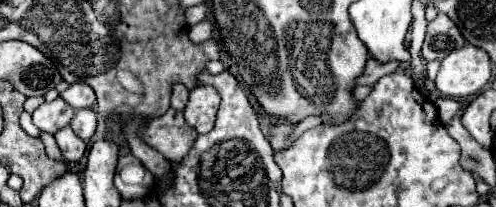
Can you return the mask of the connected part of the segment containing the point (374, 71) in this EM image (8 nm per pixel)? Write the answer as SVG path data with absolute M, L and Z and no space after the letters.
M370 57L366 63L364 73L358 78L358 85L368 84L369 86L372 86L384 75L393 73L399 65L400 63L396 61L381 64Z

